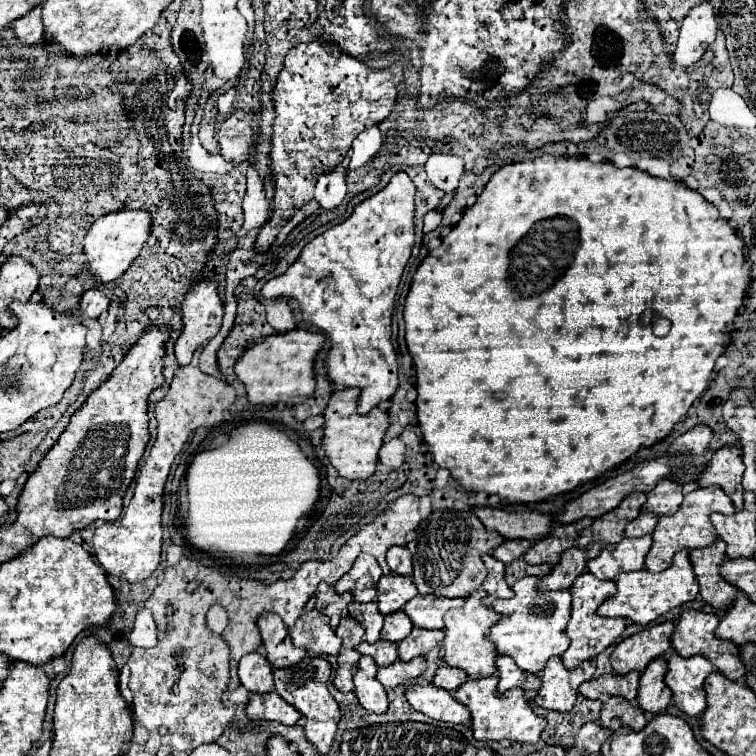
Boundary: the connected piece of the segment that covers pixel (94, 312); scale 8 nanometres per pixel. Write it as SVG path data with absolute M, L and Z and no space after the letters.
M89 289L81 295L81 303L79 303L81 315L97 319L107 309L109 309L109 297L103 295L99 289Z

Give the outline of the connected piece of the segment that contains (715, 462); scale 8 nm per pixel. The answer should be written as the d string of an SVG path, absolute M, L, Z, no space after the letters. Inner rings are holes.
M729 445L721 447L715 451L713 459L709 461L709 467L705 469L705 475L697 481L699 487L711 487L719 485L735 503L735 509L739 511L743 507L743 487L741 487L741 477L743 477L745 465L743 465L743 455L741 449Z

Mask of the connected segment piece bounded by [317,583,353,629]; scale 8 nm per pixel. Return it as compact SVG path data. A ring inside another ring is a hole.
M319 583L319 597L317 597L317 609L325 613L331 619L331 627L337 629L339 621L347 617L347 605L353 601L351 593L337 593L333 585Z

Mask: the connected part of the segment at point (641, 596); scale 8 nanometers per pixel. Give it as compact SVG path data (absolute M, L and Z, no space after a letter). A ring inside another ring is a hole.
M681 549L681 553L675 555L671 567L661 573L651 573L647 569L639 569L639 571L619 575L617 593L611 599L607 599L597 611L603 617L623 617L623 619L631 619L633 623L647 625L647 623L655 621L657 617L665 615L667 611L671 611L673 607L693 601L697 595L699 595L699 583L695 579L693 567L691 567L689 549Z

